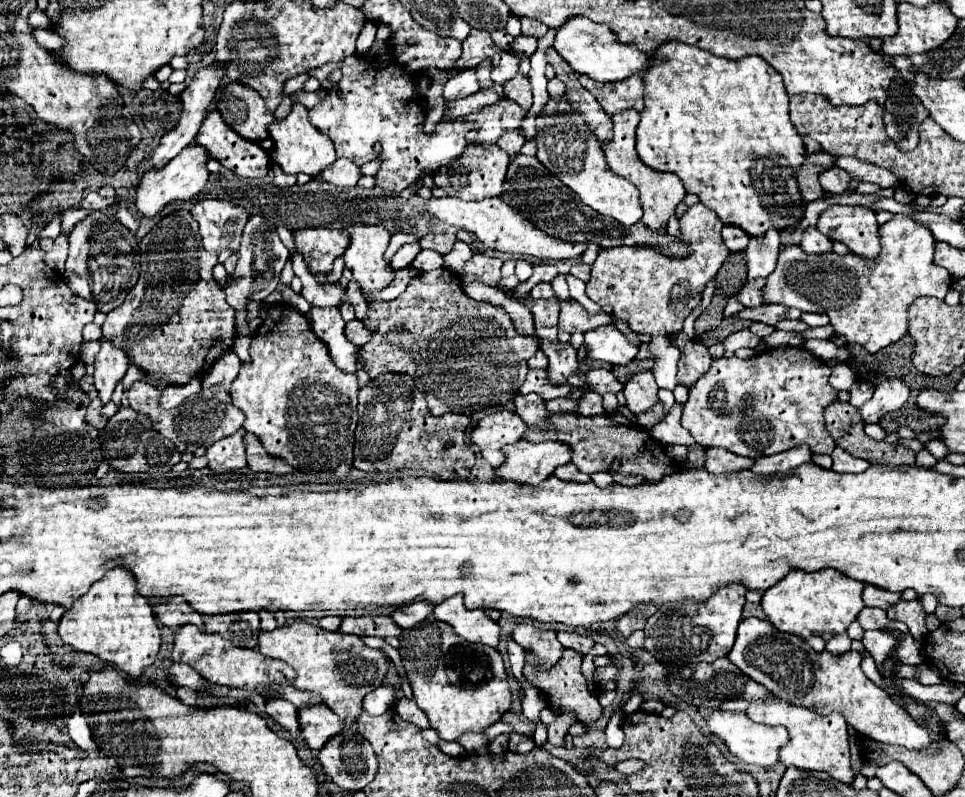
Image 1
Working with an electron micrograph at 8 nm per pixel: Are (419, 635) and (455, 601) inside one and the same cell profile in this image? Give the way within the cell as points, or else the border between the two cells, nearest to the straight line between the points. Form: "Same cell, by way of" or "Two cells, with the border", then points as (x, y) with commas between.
Two cells, with the border (432, 615), (440, 622), (449, 624), (458, 636), (465, 638), (468, 642), (481, 643), (481, 645), (488, 645), (496, 649)

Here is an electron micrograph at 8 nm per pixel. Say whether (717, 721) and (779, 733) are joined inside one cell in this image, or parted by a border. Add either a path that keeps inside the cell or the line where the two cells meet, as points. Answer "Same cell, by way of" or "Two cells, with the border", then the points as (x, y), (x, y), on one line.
Same cell, by way of (749, 734)

